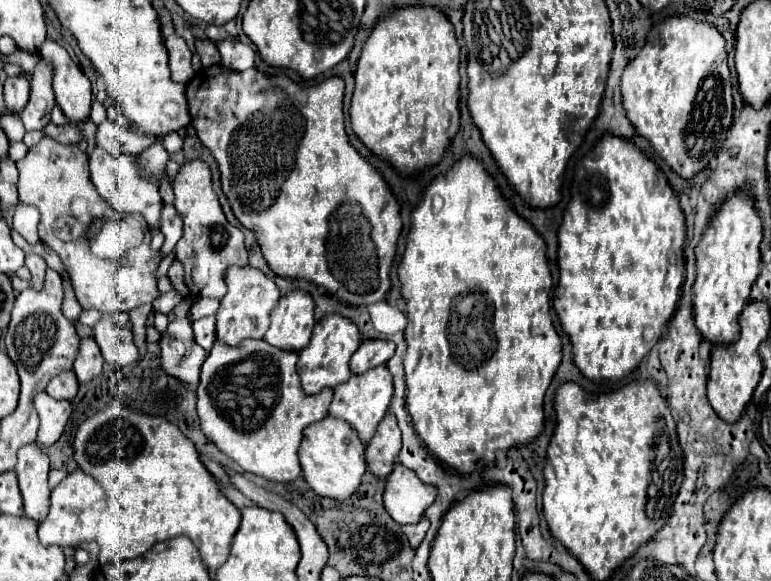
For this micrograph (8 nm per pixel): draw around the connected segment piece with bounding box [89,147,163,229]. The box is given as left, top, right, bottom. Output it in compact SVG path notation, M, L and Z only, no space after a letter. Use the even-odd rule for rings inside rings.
M95 147L91 157L89 157L89 165L91 165L91 179L93 179L93 185L95 185L97 193L115 211L119 211L119 213L139 213L147 221L149 229L159 229L159 213L161 213L161 207L163 207L159 187L139 175L139 167L135 163L135 157L127 157L127 163L119 163L117 157L109 155L101 147Z

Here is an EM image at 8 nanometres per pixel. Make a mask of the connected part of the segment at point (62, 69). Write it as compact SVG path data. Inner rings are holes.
M45 39L39 53L51 59L55 101L71 123L83 123L91 113L91 83L71 61L69 53L55 41Z

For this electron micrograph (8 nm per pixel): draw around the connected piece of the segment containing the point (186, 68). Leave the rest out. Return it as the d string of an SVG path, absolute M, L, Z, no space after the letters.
M169 35L165 37L165 47L169 53L169 61L171 61L171 79L185 85L193 75L191 51L187 43L179 35Z

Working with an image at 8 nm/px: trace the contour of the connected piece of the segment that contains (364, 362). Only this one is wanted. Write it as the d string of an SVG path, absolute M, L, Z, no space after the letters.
M365 339L351 357L351 373L361 375L373 367L385 365L387 359L395 353L395 343L385 339Z

